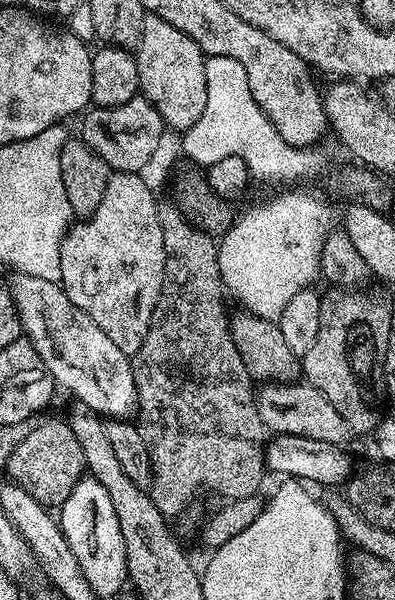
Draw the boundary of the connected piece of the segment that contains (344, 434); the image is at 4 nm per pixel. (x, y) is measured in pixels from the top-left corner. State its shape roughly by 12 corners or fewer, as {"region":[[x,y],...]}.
{"region":[[307,382],[256,393],[270,433],[344,445],[347,422]]}

